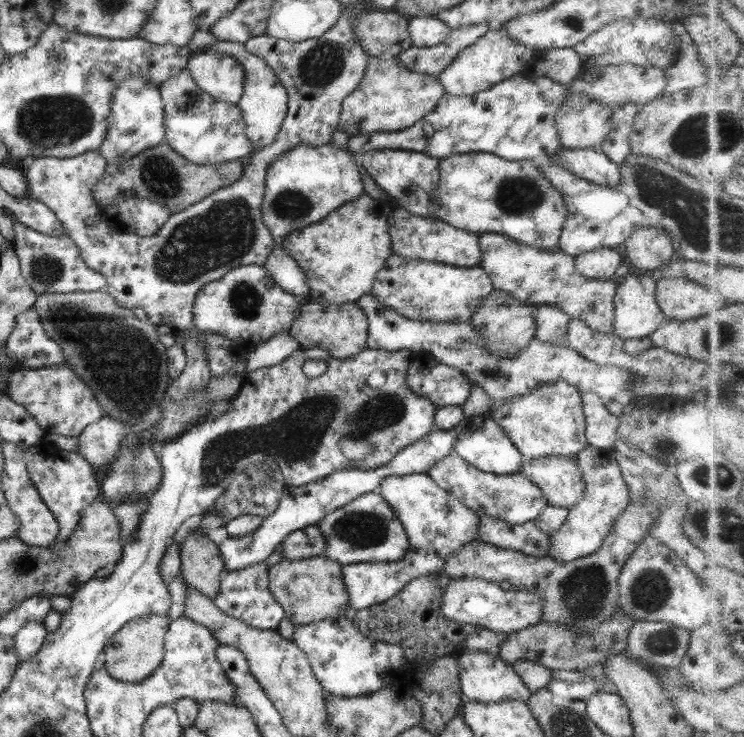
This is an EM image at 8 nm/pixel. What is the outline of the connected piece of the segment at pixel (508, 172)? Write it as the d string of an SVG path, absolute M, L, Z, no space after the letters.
M469 152L440 159L439 171L436 218L469 233L505 234L519 243L533 244L542 250L556 250L562 227L569 215L567 205L563 201L562 194L552 183L548 183L546 177L532 161L512 162L489 152Z

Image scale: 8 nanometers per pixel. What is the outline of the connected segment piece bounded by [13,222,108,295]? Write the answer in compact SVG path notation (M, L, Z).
M19 222L14 225L15 239L13 240L13 247L15 253L19 258L21 264L22 276L26 279L29 287L36 294L42 293L67 293L67 292L96 292L102 291L106 288L108 281L107 278L90 268L84 259L80 256L80 249L76 243L67 234L63 237L48 236L36 230L28 228Z

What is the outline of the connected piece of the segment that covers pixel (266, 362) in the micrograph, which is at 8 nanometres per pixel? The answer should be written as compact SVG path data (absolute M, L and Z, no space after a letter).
M290 331L277 332L270 340L259 342L251 348L248 355L246 370L252 372L258 368L271 367L280 364L288 356L304 348L291 336Z

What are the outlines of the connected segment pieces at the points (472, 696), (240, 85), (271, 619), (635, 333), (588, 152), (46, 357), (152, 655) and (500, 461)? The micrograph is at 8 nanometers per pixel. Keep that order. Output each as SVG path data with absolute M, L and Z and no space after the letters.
M461 650L458 655L458 669L461 689L469 700L475 700L482 704L502 702L503 700L520 700L528 704L531 690L512 669L512 665L506 665L495 651Z
M208 50L192 54L188 71L198 85L216 100L237 104L244 92L244 67L232 56Z
M264 562L241 570L225 572L221 577L220 592L213 600L215 607L248 626L257 629L276 629L285 612L270 593L269 568L267 562Z
M640 274L630 275L620 279L614 297L615 317L614 333L621 339L644 338L652 335L667 320L656 300L657 279Z
M562 147L557 154L552 156L553 161L569 168L580 178L591 181L592 184L607 185L616 188L623 183L621 165L612 162L606 154L592 148L568 148Z
M33 308L16 317L16 327L5 343L5 351L10 360L26 369L48 368L64 362L62 349L48 338Z
M150 614L125 624L103 650L106 654L105 670L116 680L139 683L151 676L160 667L165 656L165 636L171 621L168 616Z
M477 416L469 418L466 427L462 427L453 444L454 453L466 462L473 464L482 472L510 475L522 472L526 461L516 445L506 436L503 428L496 424L491 416Z

